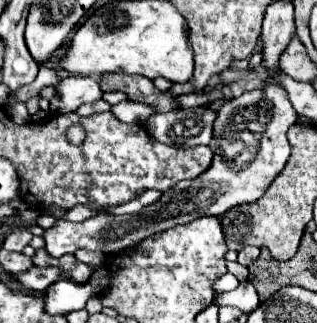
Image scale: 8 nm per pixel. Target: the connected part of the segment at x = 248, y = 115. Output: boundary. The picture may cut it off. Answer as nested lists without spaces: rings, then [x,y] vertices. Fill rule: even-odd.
[[[266,82],[262,88],[244,92],[242,96],[228,100],[218,108],[214,138],[210,142],[214,162],[204,174],[194,180],[178,182],[174,188],[166,190],[158,202],[144,206],[138,214],[114,216],[102,212],[84,222],[68,222],[64,218],[58,218],[56,224],[42,234],[46,240],[46,250],[56,258],[74,254],[80,248],[116,254],[118,250],[122,252],[140,244],[150,234],[164,232],[196,218],[218,216],[238,204],[256,202],[288,162],[290,144],[286,132],[296,122],[296,118],[298,114],[290,104],[286,90],[276,82]]]

